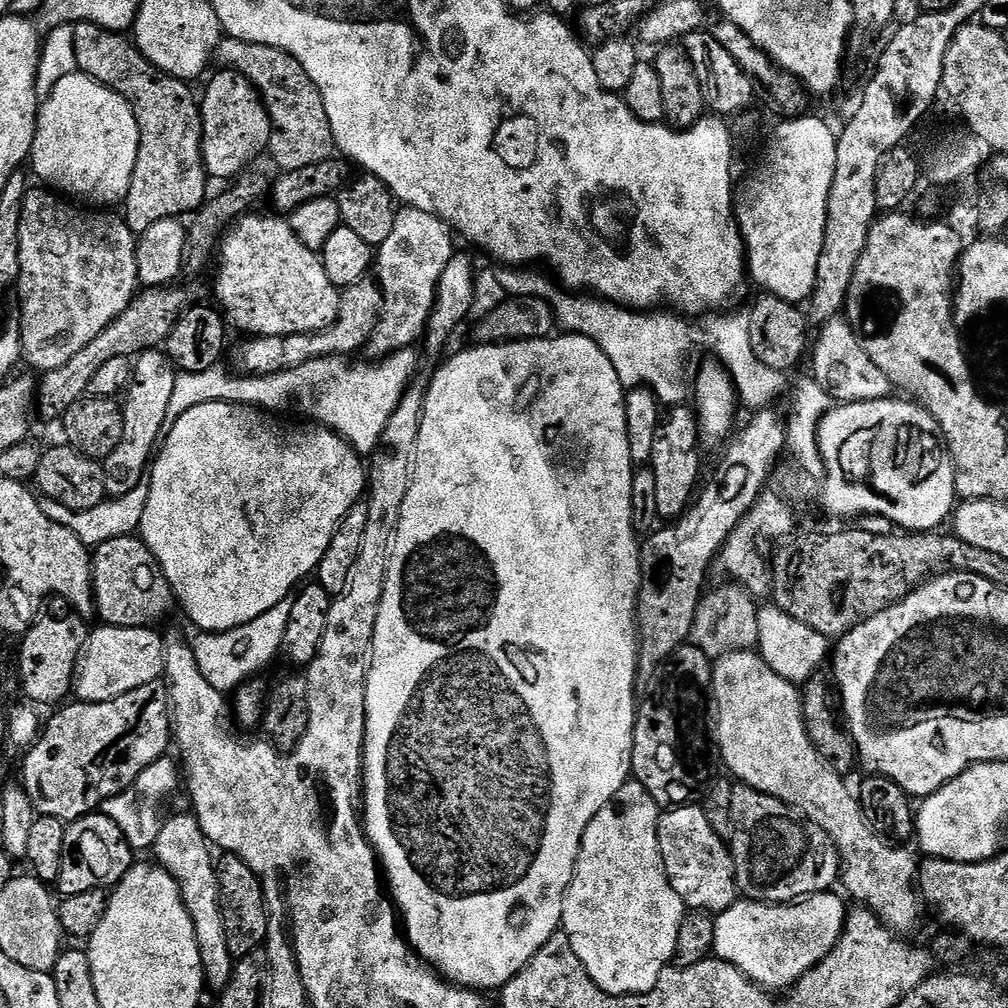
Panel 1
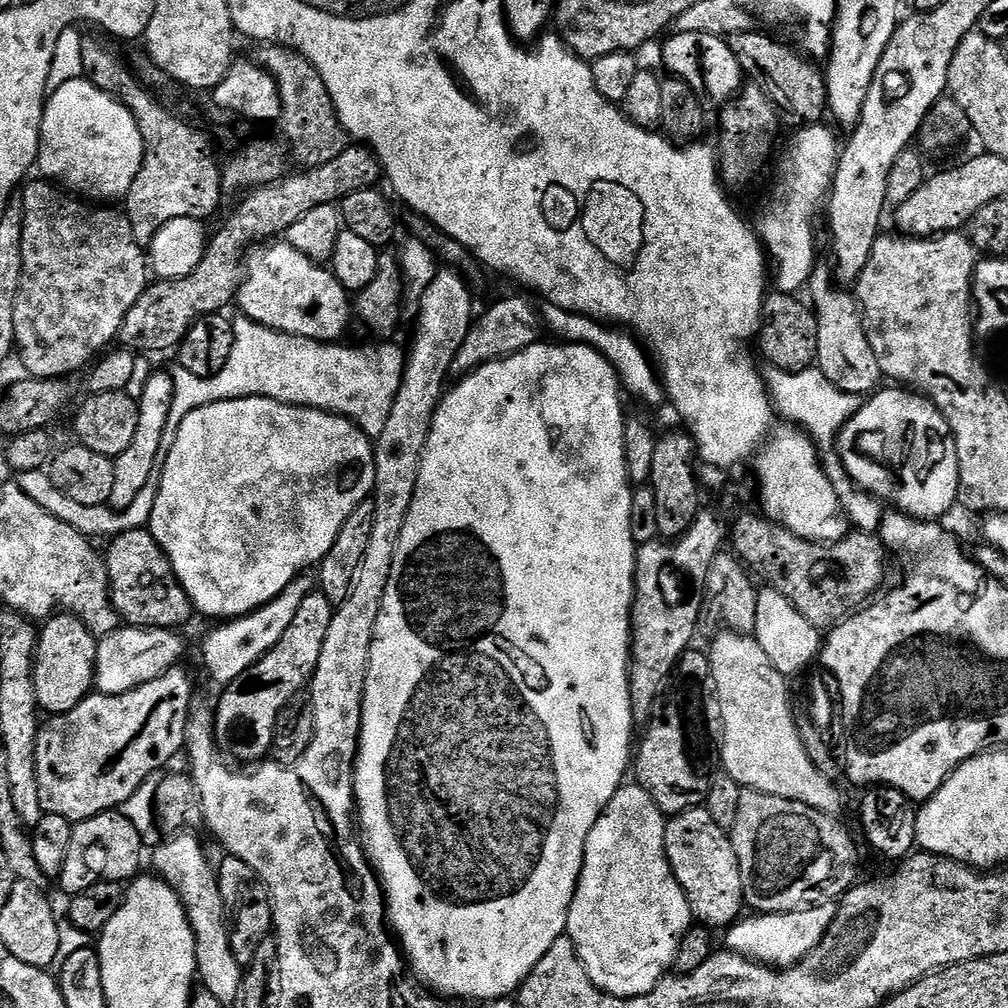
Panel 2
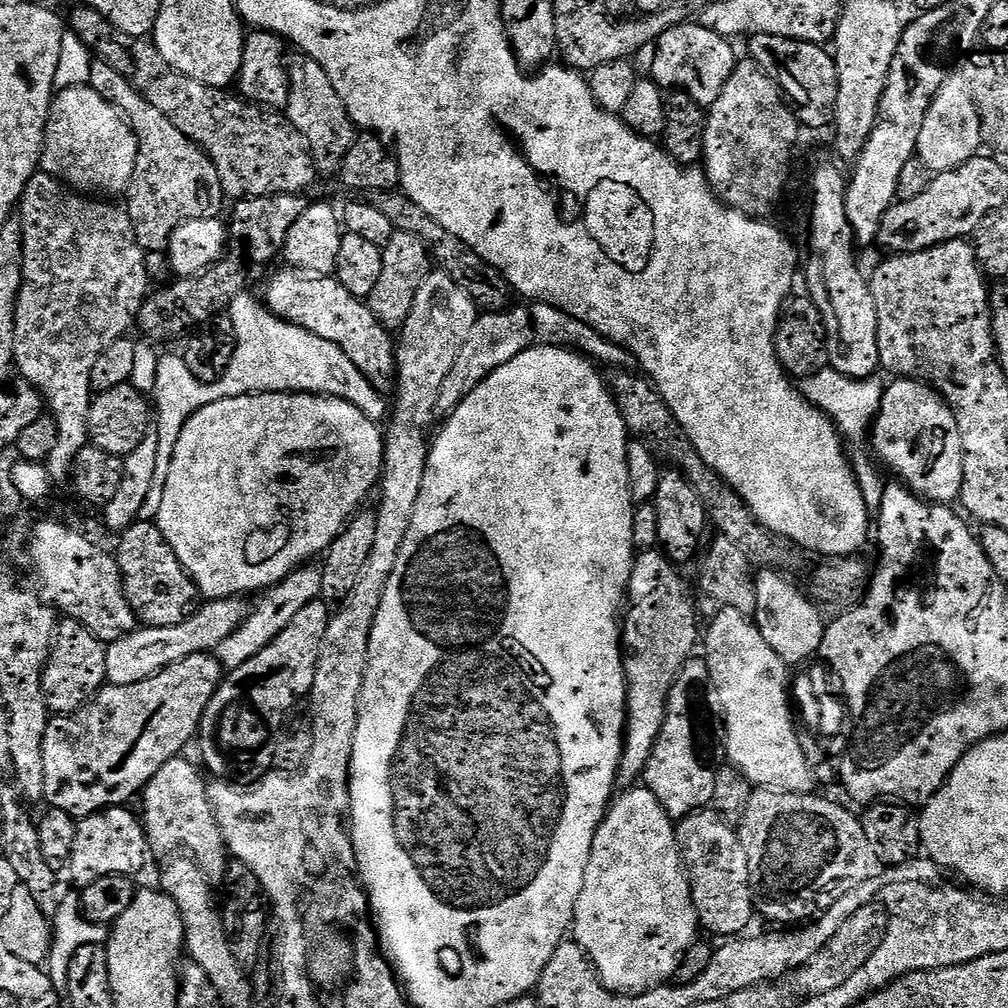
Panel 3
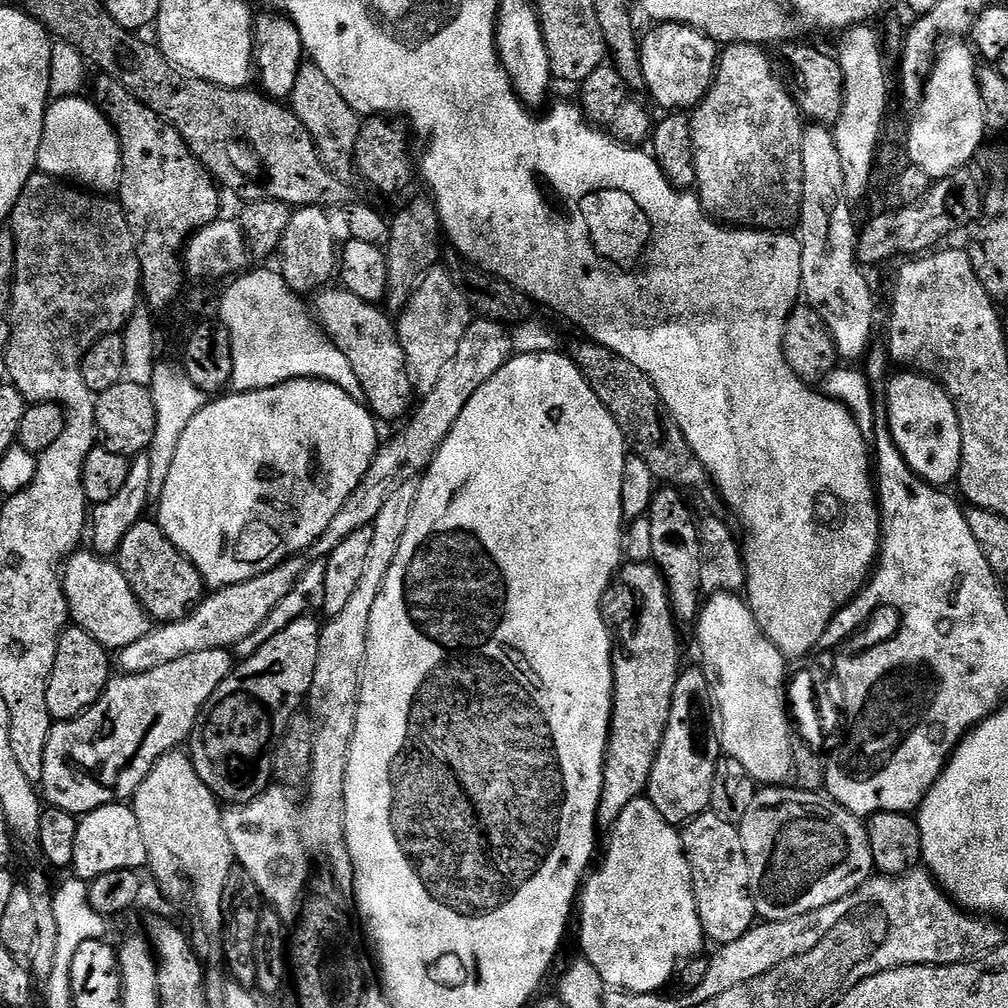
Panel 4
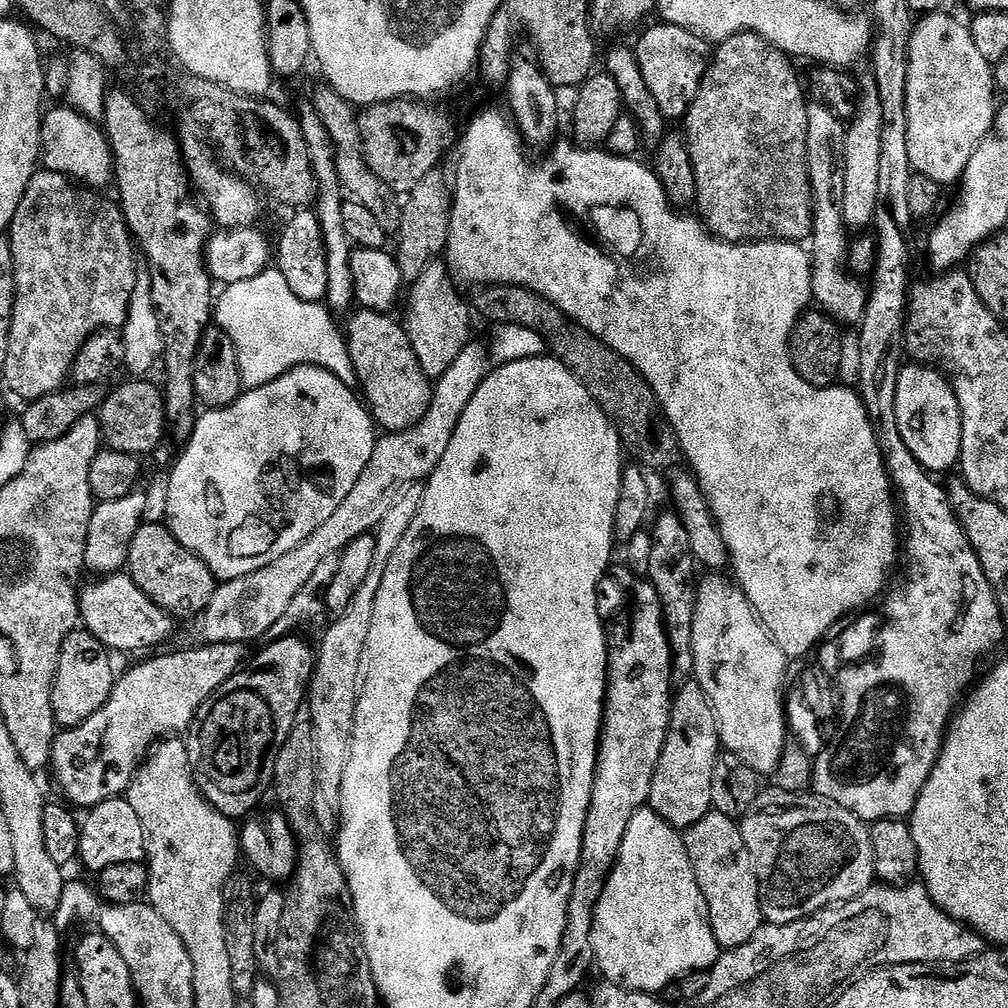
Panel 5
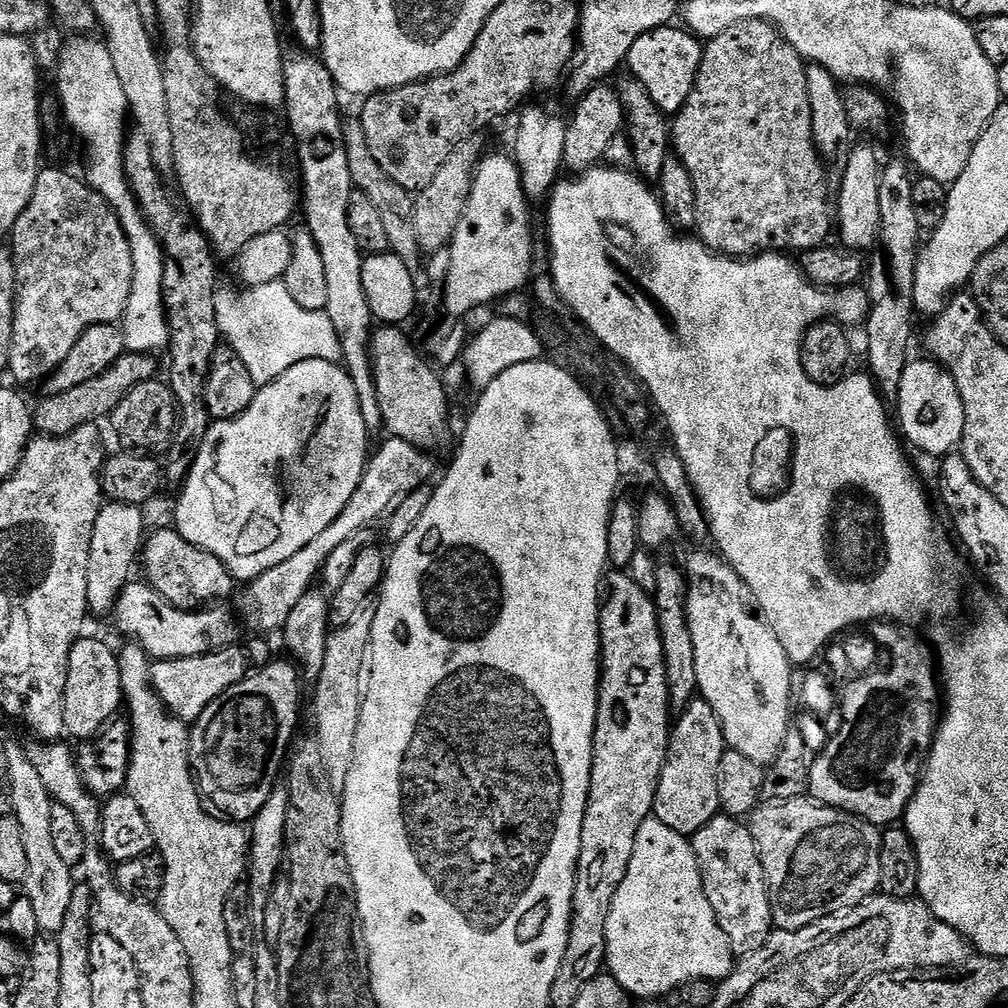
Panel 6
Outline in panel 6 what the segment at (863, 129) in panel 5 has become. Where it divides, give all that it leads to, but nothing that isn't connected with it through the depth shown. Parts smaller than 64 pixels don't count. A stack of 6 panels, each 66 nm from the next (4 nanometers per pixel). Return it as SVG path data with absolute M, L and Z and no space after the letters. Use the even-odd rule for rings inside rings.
M857 143L848 154L848 159L843 161L844 173L840 176L840 197L834 200L834 220L840 223L839 243L850 252L867 253L877 247L880 238L880 223L882 222L882 210L878 203L878 190L880 189L880 174L882 160L876 157L876 152L868 144Z

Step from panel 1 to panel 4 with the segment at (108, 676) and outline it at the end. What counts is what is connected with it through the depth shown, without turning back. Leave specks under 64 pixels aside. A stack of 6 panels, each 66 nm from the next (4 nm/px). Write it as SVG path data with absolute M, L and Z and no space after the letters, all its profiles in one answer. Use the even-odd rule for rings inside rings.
M297 554L282 561L281 564L274 566L258 578L250 578L234 586L215 589L211 594L205 595L204 599L189 612L185 620L176 620L173 624L160 624L153 627L146 638L140 638L138 642L119 649L114 656L115 667L121 673L134 676L146 670L154 670L158 666L166 666L166 662L174 662L174 658L186 658L186 654L198 654L202 650L218 650L219 648L231 649L240 644L246 638L250 638L254 630L261 628L266 618L270 618L274 606L278 606L278 602L282 602L282 598L286 598L286 594L290 594L290 590L294 590L294 586L301 583L300 575L304 572L304 559L303 555Z

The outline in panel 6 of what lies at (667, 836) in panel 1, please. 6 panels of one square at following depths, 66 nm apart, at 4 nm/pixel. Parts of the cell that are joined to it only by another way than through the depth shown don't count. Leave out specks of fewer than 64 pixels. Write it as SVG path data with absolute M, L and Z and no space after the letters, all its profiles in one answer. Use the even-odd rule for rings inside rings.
M718 814L690 839L706 898L710 898L710 906L714 906L718 926L722 926L722 934L726 934L733 953L747 954L761 948L774 925L766 878L751 827L743 819Z

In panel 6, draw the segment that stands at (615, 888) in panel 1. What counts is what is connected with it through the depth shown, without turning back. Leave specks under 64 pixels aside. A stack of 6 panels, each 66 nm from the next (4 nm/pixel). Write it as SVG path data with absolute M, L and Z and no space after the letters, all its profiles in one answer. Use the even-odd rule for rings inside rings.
M655 818L642 822L626 878L610 902L605 957L607 971L633 998L664 998L686 982L719 982L733 970L734 953L706 898L691 839Z

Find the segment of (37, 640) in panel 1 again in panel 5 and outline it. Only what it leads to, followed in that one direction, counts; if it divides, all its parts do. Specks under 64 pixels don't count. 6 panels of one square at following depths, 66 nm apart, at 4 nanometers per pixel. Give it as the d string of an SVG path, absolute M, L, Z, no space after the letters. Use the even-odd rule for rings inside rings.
M87 630L71 632L62 642L62 650L58 658L58 670L52 687L52 705L54 718L61 729L77 728L86 722L86 718L94 718L112 693L116 685L118 672L112 669L113 653L94 634Z

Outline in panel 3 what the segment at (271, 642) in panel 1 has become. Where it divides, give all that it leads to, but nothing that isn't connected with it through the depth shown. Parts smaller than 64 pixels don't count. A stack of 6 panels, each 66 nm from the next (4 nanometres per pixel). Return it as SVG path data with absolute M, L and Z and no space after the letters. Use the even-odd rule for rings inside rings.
M301 566L293 570L285 580L279 584L272 585L267 589L264 601L260 605L253 607L248 613L248 617L216 648L214 653L217 660L225 669L231 670L242 666L242 662L250 662L258 650L266 650L282 630L286 630L286 625L298 615L305 606L310 606L310 602L320 599L322 590L322 574L320 568L314 566Z

